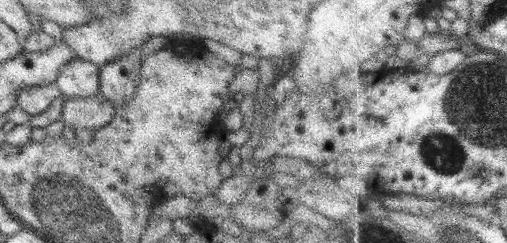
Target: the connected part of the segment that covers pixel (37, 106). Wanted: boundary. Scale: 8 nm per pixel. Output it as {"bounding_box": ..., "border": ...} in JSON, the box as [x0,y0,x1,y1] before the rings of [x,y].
{"bounding_box":[16,81,60,116],"border":[[[55,81],[48,83],[48,85],[22,87],[20,91],[16,91],[16,107],[30,116],[38,115],[38,113],[45,111],[49,107],[48,105],[60,95]]]}

